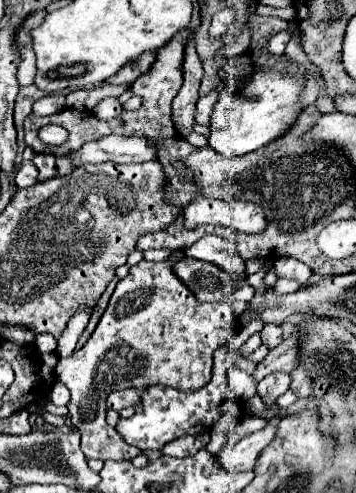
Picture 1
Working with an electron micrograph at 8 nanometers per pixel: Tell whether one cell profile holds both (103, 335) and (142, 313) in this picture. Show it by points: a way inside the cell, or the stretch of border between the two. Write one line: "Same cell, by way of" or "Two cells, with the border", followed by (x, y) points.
Same cell, by way of (110, 330)

